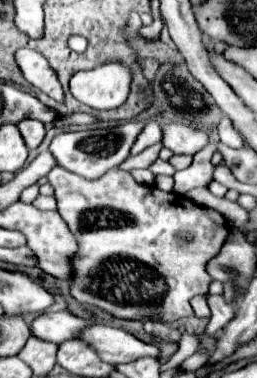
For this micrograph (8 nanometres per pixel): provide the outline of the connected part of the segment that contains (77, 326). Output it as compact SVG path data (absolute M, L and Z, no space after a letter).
M58 311L58 313L40 313L30 325L30 331L34 337L42 341L52 341L60 343L66 339L72 339L80 329L90 325L90 321L84 321L68 311Z

